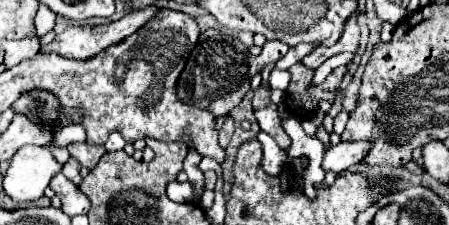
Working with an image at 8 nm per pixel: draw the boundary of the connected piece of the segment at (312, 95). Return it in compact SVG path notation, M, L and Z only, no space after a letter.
M296 63L288 69L288 73L292 75L292 81L286 89L286 107L292 115L298 115L300 119L306 119L308 117L308 111L316 111L318 109L318 103L320 101L328 101L328 103L334 103L334 97L336 97L336 91L340 87L340 81L342 77L346 75L346 67L338 67L334 69L324 83L320 85L314 85L312 83L312 77L314 77L314 71L304 67L302 63Z

